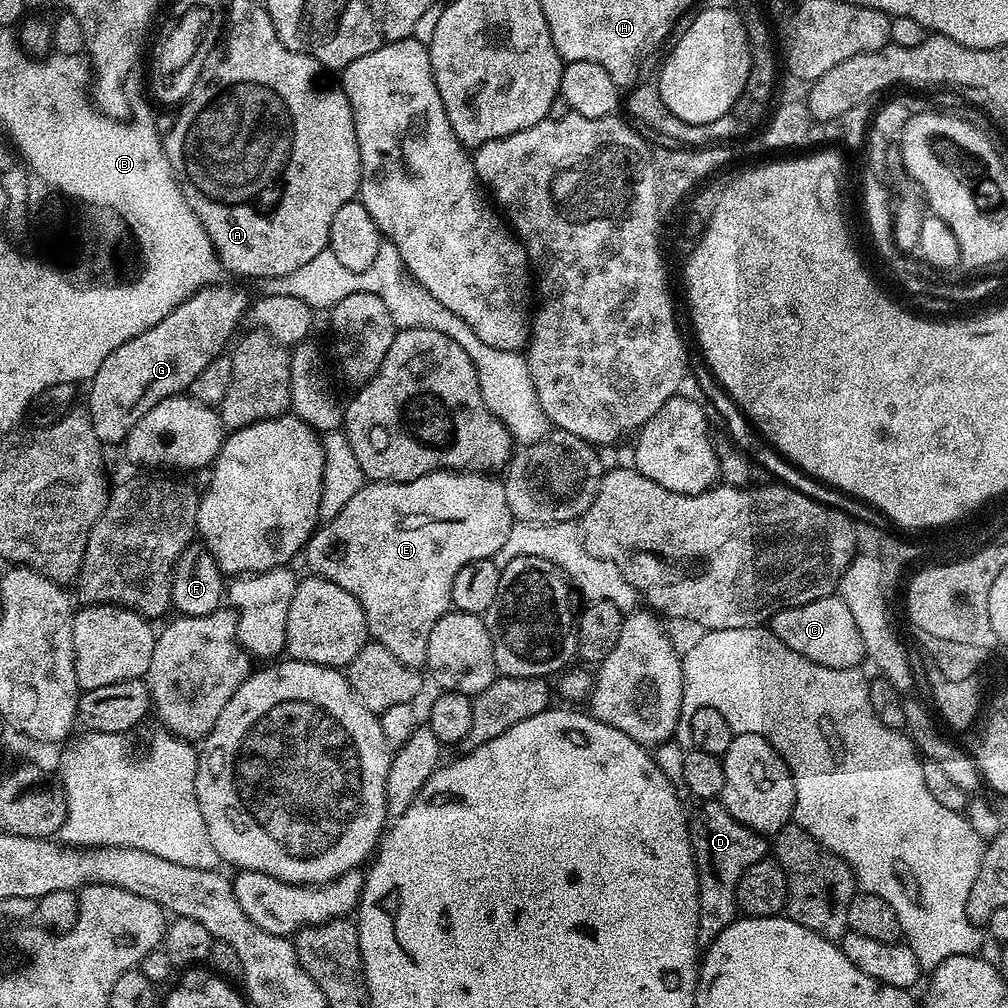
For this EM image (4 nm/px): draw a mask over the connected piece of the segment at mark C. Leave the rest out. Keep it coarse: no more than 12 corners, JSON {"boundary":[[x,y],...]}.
{"boundary":[[836,594],[775,612],[770,631],[822,666],[865,659]]}

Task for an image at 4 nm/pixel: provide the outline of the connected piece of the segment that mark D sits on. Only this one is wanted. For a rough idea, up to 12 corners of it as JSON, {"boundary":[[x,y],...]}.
{"boundary":[[719,799],[690,820],[707,946],[738,919],[736,887],[770,852]]}

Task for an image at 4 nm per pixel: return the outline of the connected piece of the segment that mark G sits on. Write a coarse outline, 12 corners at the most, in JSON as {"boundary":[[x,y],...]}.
{"boundary":[[200,288],[102,362],[86,403],[101,445],[187,393],[250,296]]}

